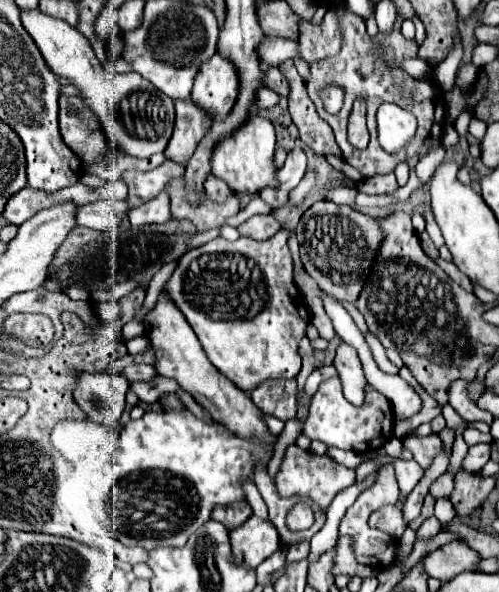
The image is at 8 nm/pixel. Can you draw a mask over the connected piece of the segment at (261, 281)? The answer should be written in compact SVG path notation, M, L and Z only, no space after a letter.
M279 229L265 241L239 237L229 243L221 237L185 253L165 283L167 295L173 297L177 307L187 317L195 335L199 337L209 361L239 389L253 391L267 379L295 379L301 371L299 341L305 337L309 323L309 309L303 301L303 319L297 301L297 285L293 281L293 265L289 251L289 231Z

